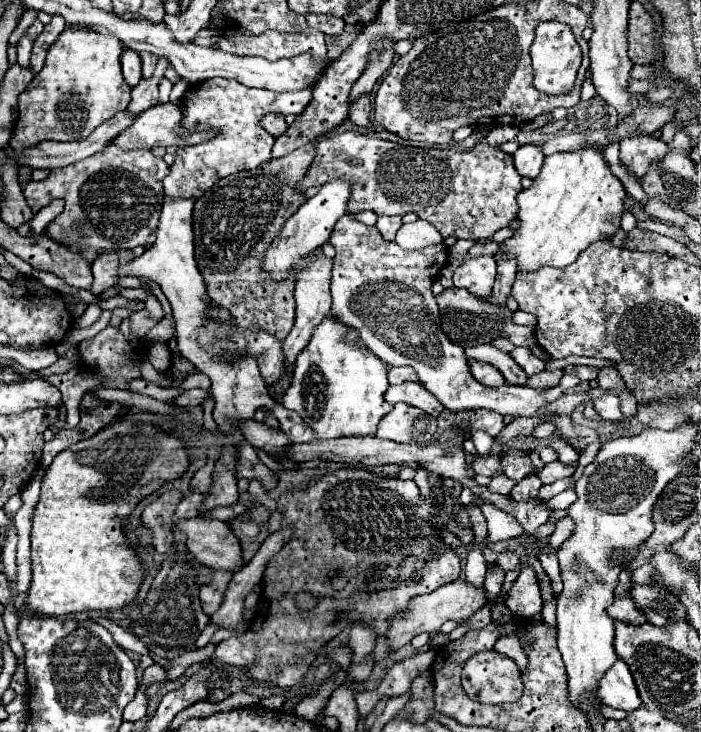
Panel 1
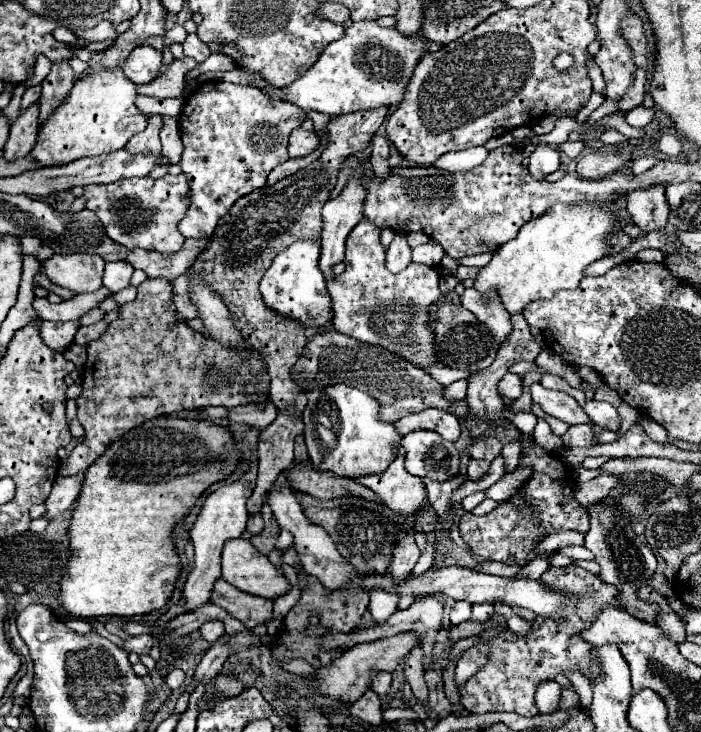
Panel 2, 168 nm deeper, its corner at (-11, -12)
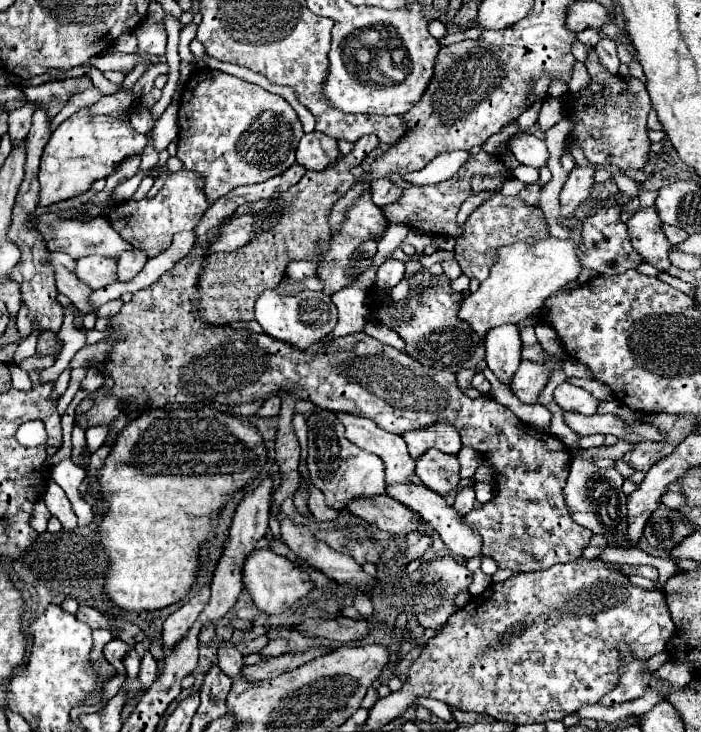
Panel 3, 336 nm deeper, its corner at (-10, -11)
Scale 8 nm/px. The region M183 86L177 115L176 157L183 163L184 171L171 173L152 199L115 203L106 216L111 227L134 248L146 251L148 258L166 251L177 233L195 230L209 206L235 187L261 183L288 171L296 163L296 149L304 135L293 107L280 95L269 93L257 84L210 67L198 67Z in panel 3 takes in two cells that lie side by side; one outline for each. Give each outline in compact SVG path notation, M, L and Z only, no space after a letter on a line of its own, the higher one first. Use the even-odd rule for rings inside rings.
M210 67L193 70L183 86L177 115L179 137L176 141L176 157L181 160L185 169L203 176L204 192L210 205L235 187L267 181L282 175L296 163L296 149L304 131L297 113L283 97Z
M184 169L184 171L178 171L178 173L171 173L166 179L163 187L159 190L159 193L149 198L143 198L138 201L124 201L114 204L114 207L109 210L106 219L108 219L111 227L125 239L134 248L142 251L146 251L148 258L160 255L162 251L166 251L173 242L173 236L182 231L195 230L195 227L199 224L199 220L203 218L210 204L204 192L204 179L199 173Z

